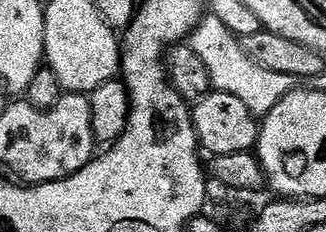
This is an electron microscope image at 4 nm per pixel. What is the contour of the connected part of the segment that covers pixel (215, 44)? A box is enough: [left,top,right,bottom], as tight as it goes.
[190,18,298,119]

